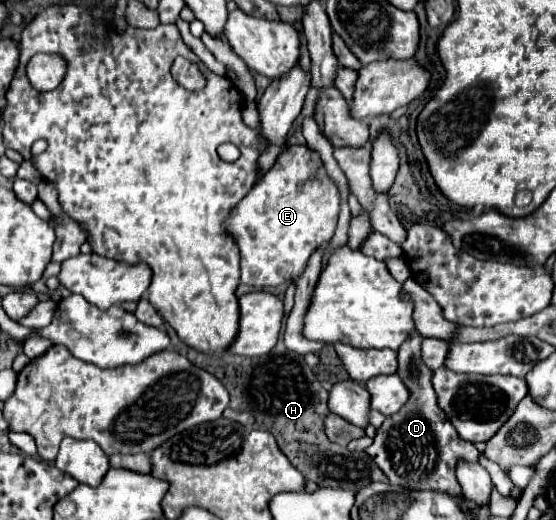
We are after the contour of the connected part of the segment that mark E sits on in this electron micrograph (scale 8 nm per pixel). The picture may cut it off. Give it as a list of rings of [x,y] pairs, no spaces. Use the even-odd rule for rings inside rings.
[[[289,146],[285,148],[275,164],[259,178],[259,182],[251,188],[251,192],[231,210],[231,214],[225,218],[223,228],[233,238],[233,242],[239,248],[241,256],[241,282],[267,288],[267,286],[279,286],[287,280],[295,280],[303,266],[307,264],[307,258],[311,256],[311,250],[315,246],[327,246],[333,238],[335,226],[339,216],[339,190],[323,172],[323,178],[315,178],[315,158],[311,158],[311,150],[307,146]]]

